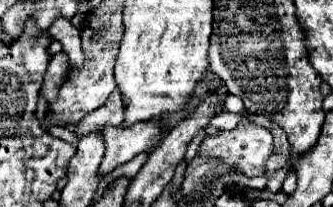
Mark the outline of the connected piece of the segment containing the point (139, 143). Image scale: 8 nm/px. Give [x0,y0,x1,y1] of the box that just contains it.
[99,121,163,177]

